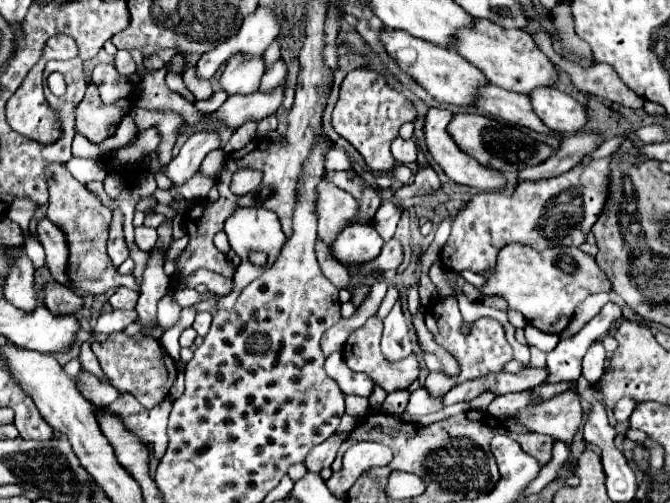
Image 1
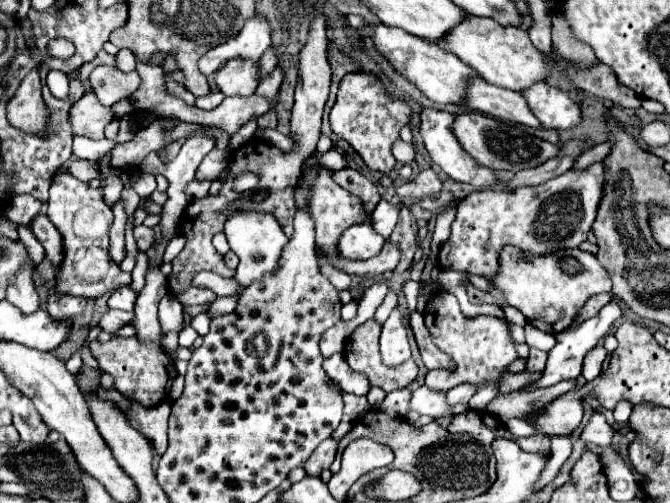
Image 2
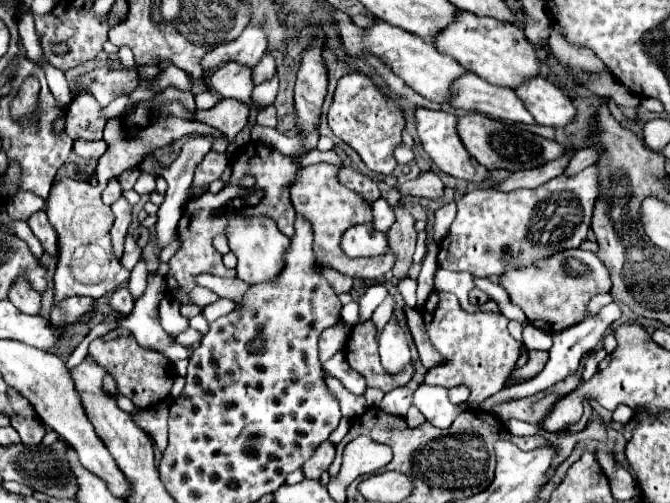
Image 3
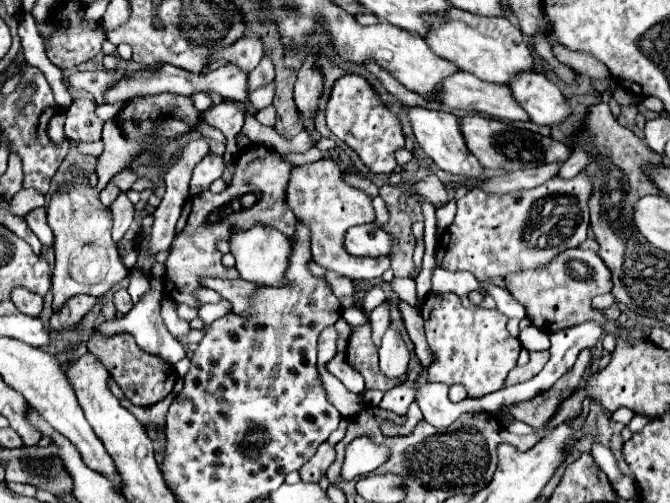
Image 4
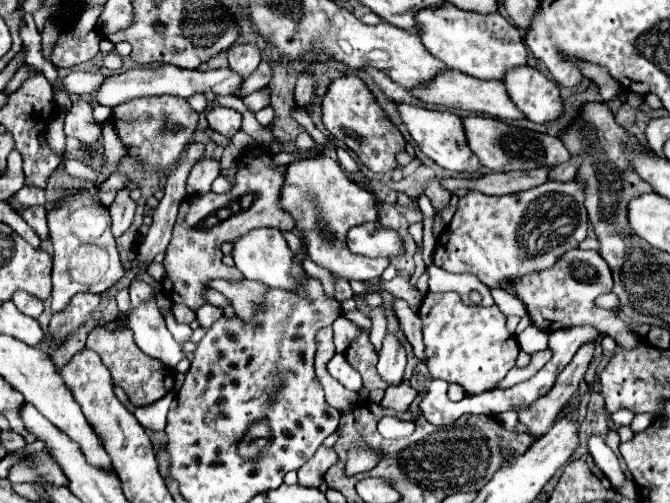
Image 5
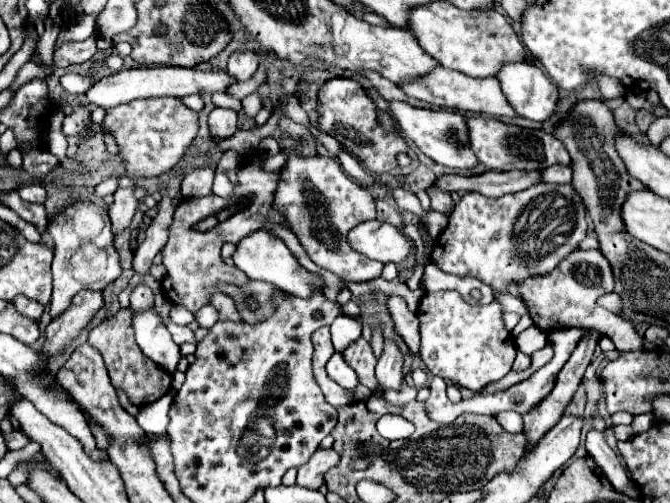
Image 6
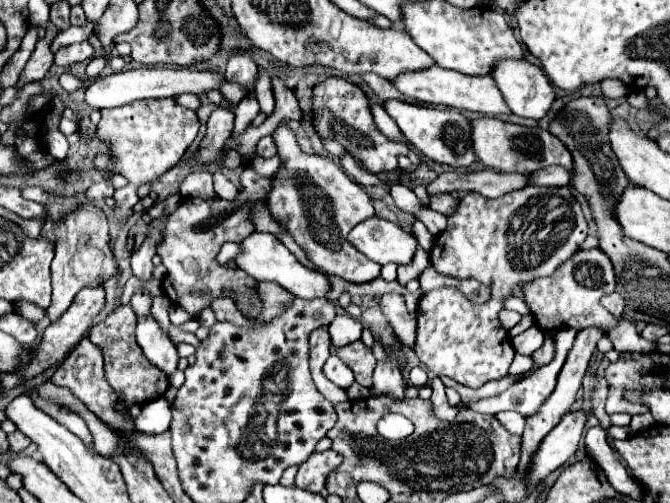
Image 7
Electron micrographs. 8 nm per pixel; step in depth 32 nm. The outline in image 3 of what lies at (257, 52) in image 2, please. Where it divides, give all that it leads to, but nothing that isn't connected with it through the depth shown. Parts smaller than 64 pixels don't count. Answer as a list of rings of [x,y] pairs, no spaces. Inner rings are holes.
[[[250,22],[236,40],[212,48],[212,52],[208,52],[208,56],[204,56],[202,60],[202,70],[210,74],[210,66],[220,66],[230,60],[254,68],[260,62],[266,48],[268,48],[266,30],[262,28],[262,24]]]

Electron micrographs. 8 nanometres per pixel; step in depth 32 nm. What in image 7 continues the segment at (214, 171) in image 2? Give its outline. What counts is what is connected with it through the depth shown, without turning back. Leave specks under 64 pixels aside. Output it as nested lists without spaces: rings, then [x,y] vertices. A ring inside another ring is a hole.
[[[192,172],[180,184],[180,194],[184,198],[216,198],[212,188],[212,174],[210,172]]]

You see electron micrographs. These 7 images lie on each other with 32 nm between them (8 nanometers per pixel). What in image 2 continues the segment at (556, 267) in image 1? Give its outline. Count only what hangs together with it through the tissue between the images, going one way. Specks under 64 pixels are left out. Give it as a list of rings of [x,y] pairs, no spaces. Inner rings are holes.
[[[506,246],[500,252],[500,272],[496,272],[490,284],[504,292],[506,302],[512,308],[518,308],[532,326],[550,334],[566,330],[592,294],[610,292],[612,288],[608,272],[600,266],[596,256],[582,252],[580,248],[566,248],[536,256],[516,246]]]

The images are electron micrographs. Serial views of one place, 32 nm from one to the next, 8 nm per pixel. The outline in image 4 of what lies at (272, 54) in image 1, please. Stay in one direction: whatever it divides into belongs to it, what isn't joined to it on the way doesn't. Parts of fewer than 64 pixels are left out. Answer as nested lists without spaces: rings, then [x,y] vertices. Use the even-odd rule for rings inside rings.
[[[264,56],[260,60],[260,64],[254,68],[254,72],[250,72],[250,90],[256,90],[262,84],[268,84],[274,80],[274,64],[270,56]]]

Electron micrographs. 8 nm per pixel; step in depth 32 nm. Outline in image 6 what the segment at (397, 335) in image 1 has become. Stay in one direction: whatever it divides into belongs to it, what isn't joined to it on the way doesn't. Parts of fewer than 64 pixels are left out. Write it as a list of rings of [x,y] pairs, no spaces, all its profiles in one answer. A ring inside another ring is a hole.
[[[384,340],[384,350],[382,356],[378,358],[378,366],[376,366],[376,378],[382,384],[382,390],[388,388],[400,388],[400,384],[404,382],[404,354],[398,348],[398,344],[394,340]]]

